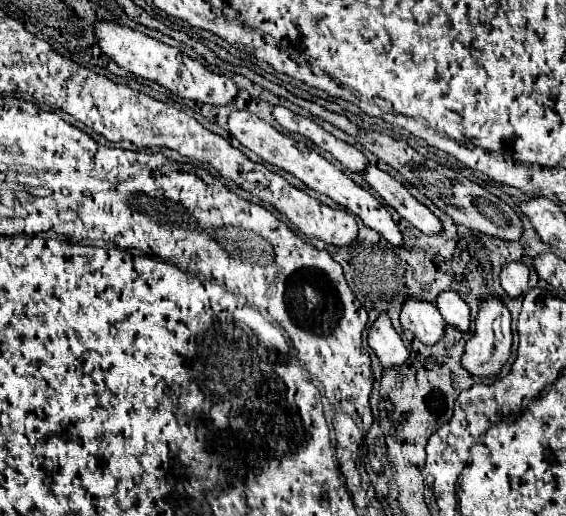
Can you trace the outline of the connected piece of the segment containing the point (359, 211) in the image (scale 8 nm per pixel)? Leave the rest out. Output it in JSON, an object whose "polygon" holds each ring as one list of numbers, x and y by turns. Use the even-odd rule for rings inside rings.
{"polygon":[[235,110,231,116,229,116,229,132,245,146,249,148,251,152,255,152,257,156,261,156,267,164,273,164,273,166,279,166,287,172,291,172,293,176,297,176,299,180,303,180,311,190,319,192,319,194,325,194,329,196,331,200,335,200,341,208,345,210,351,210,355,216,359,216,363,220,365,226,377,230,389,244,393,246,403,246,403,234,399,232,395,220,391,218,391,214,387,212,383,200,375,198,371,192,367,192,363,186,355,184,347,174,343,174,337,166,333,166,331,162,327,162,321,154,317,154,313,148,307,148,303,144,303,150,299,146,297,140,293,140,291,136,285,136,281,134,279,130,275,130,271,124,267,124,265,120,257,118,255,114,251,112,239,112]]}

